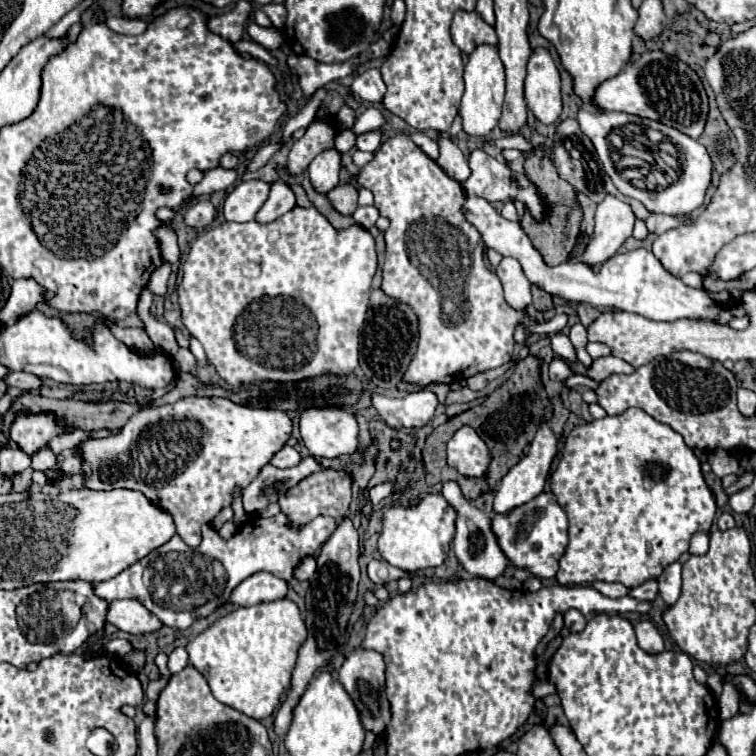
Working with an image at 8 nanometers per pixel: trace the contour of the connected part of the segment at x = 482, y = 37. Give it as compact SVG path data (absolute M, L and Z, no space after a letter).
M457 11L451 25L451 37L453 43L467 55L473 53L477 45L497 45L495 29L487 25L477 11Z

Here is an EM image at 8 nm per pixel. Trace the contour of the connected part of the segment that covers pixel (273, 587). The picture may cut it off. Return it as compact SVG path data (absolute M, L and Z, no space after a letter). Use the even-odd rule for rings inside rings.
M255 573L233 591L228 603L249 607L261 601L275 601L287 595L287 581L271 573Z

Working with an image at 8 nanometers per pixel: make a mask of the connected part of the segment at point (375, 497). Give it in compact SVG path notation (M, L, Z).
M383 483L383 485L371 487L371 489L369 489L369 499L371 499L371 503L373 503L373 505L381 503L381 501L391 493L391 489L393 489L391 483Z

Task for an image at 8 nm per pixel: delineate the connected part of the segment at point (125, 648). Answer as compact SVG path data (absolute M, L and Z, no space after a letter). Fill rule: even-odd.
M113 639L113 641L105 643L105 651L113 653L113 655L127 655L133 651L133 645L127 639Z

